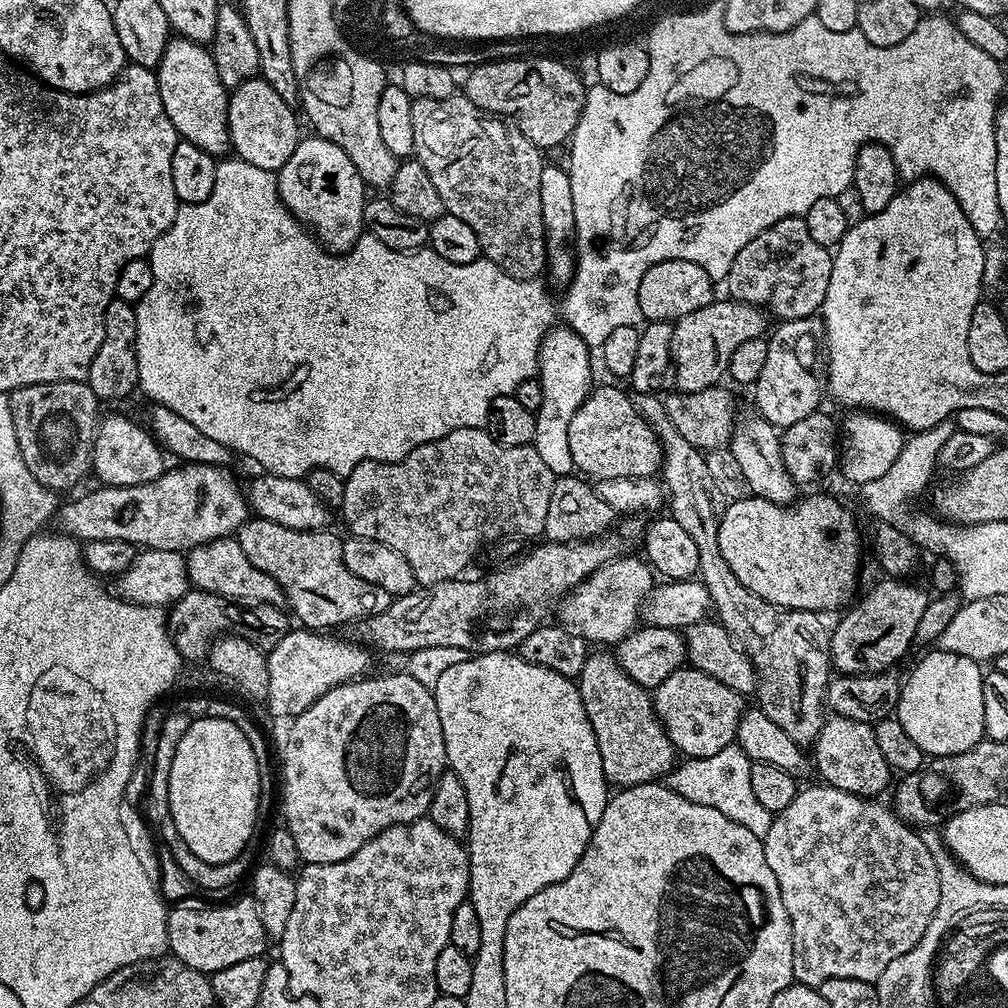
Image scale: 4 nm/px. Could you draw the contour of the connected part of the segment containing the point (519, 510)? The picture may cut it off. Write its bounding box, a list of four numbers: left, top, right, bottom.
[342,428,554,586]

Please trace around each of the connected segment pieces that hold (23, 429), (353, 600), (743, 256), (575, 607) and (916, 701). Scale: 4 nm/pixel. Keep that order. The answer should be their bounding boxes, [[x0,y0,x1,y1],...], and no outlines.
[[8,380,102,490],[238,518,394,630],[726,216,833,321],[566,554,654,646],[895,650,985,758]]

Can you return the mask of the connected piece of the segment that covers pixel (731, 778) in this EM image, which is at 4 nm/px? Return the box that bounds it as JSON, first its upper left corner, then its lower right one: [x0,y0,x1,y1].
[666,746,773,838]

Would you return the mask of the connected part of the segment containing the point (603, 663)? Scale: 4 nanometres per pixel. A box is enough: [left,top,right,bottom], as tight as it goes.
[578,651,678,789]

